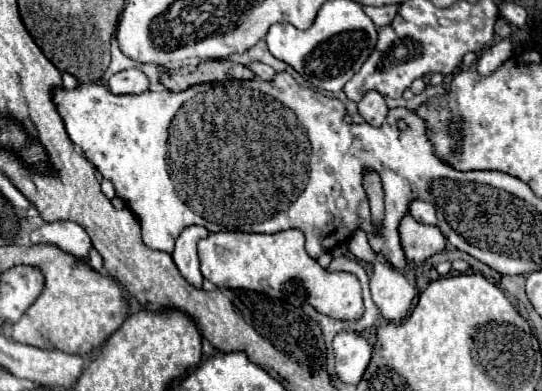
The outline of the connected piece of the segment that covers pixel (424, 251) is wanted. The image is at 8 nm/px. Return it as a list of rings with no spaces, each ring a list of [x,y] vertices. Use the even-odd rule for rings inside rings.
[[[405,214],[399,222],[399,238],[405,258],[409,262],[423,262],[445,248],[445,238],[437,226],[425,226]]]

